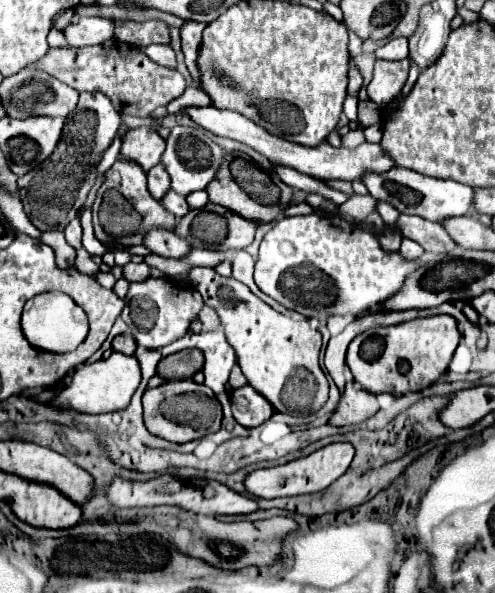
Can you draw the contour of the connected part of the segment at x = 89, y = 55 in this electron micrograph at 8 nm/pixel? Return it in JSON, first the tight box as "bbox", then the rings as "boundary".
{"bbox":[34,40,186,118],"boundary":[[[120,40],[84,48],[48,48],[48,52],[34,62],[36,70],[48,72],[78,92],[104,92],[116,112],[148,118],[158,106],[166,106],[186,90],[180,72],[152,62],[140,48]]]}

